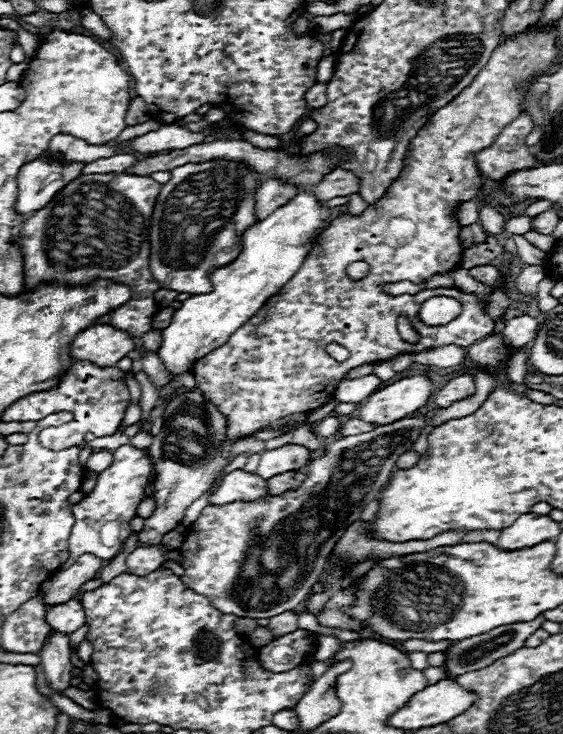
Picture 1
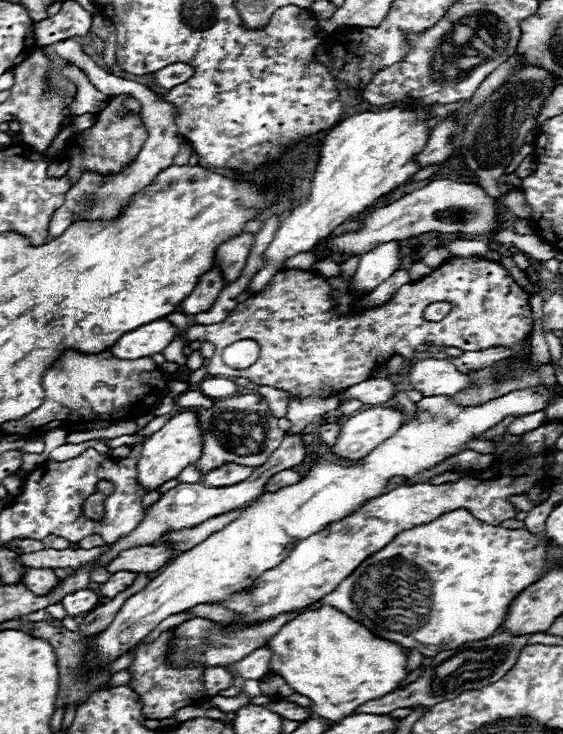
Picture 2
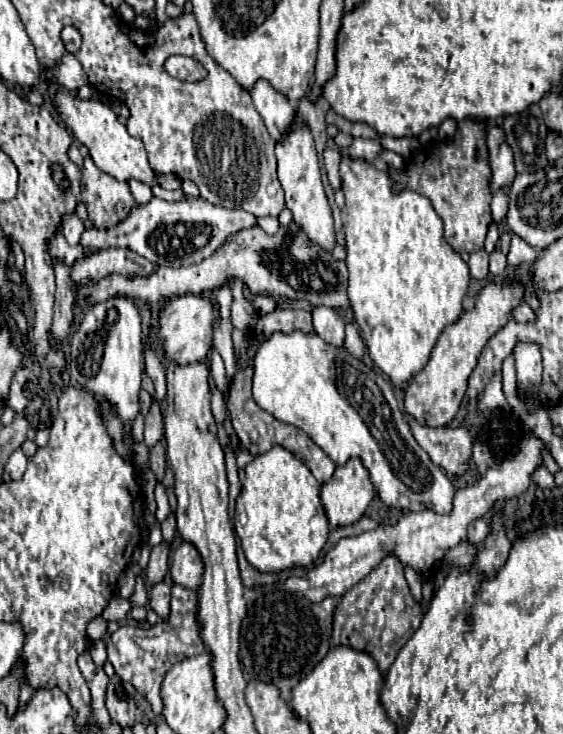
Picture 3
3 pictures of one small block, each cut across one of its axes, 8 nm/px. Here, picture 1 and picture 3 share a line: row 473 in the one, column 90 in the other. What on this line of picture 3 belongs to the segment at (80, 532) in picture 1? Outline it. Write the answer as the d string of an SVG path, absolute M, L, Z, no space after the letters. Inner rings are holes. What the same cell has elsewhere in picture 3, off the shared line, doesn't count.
M58 90L56 94L58 100L58 112L62 116L62 120L66 122L66 126L74 132L76 140L80 144L84 144L90 150L90 156L94 160L94 164L110 174L112 178L120 180L120 182L130 182L130 180L138 180L146 186L156 186L156 174L148 164L148 156L144 150L144 144L140 138L134 138L126 132L126 126L122 126L116 120L116 114L102 102L92 102L92 100L80 100L78 96L72 94L64 94Z

